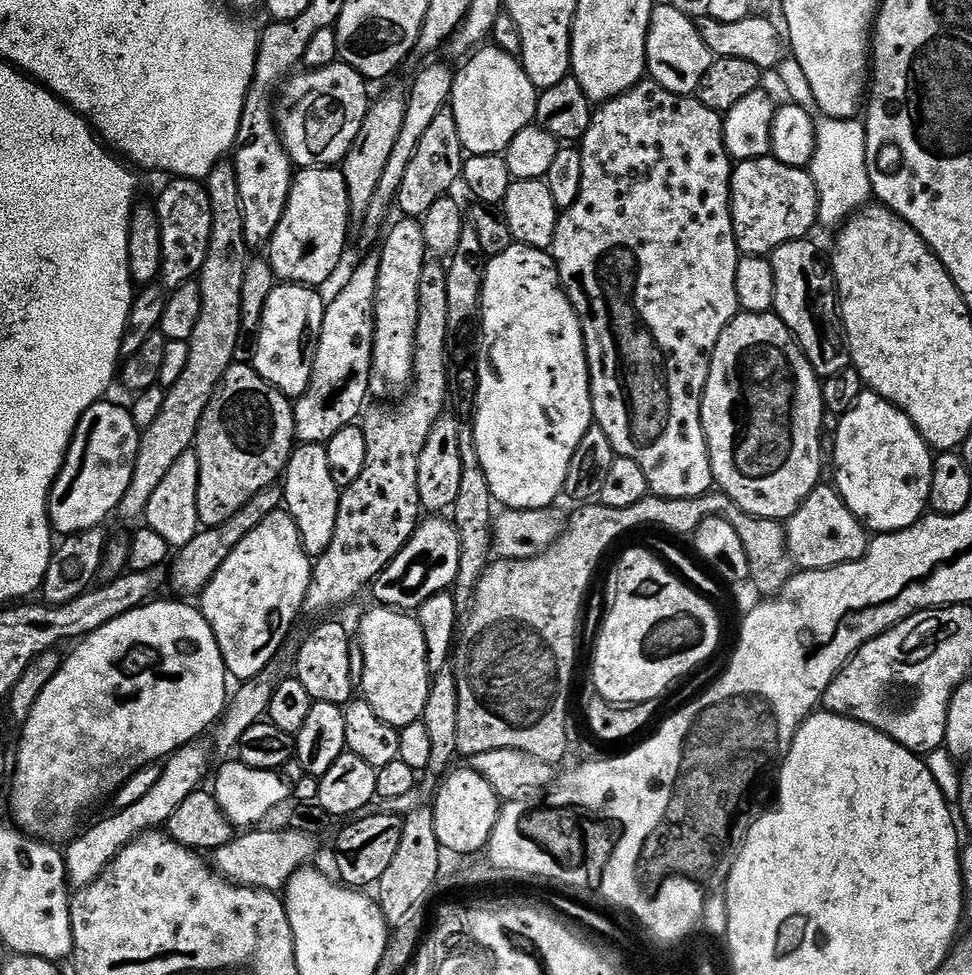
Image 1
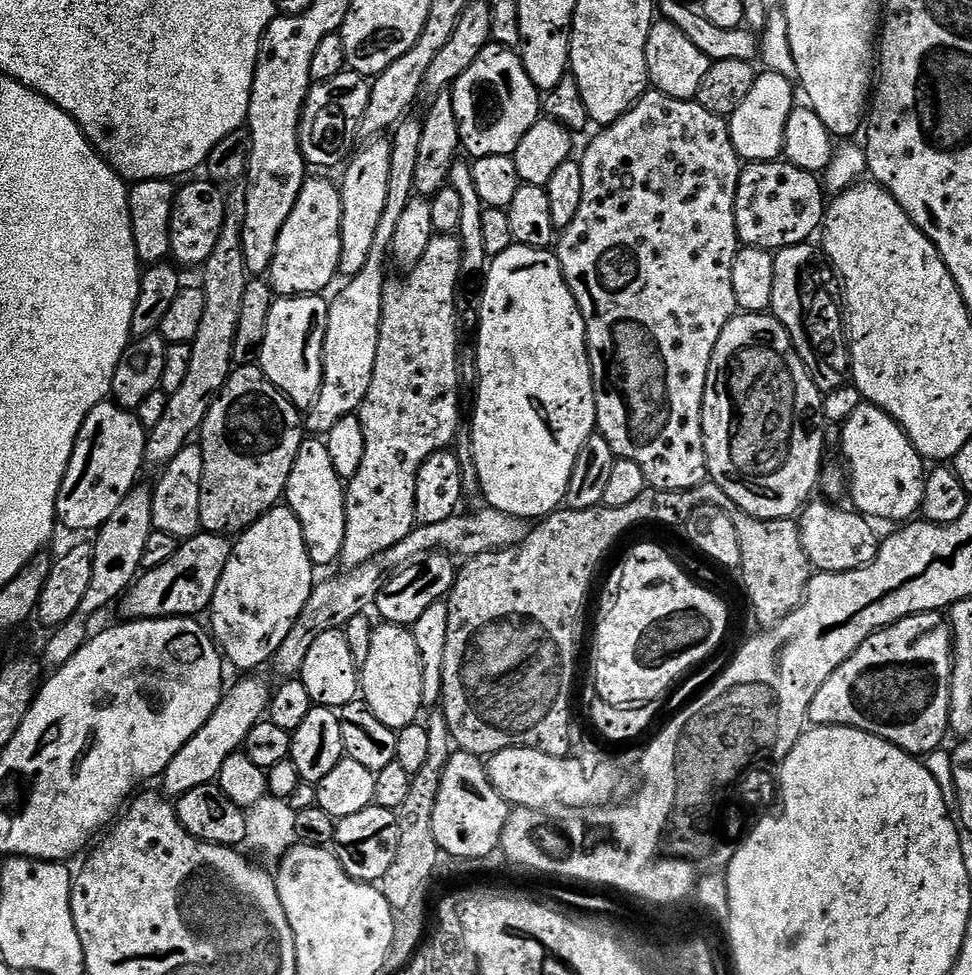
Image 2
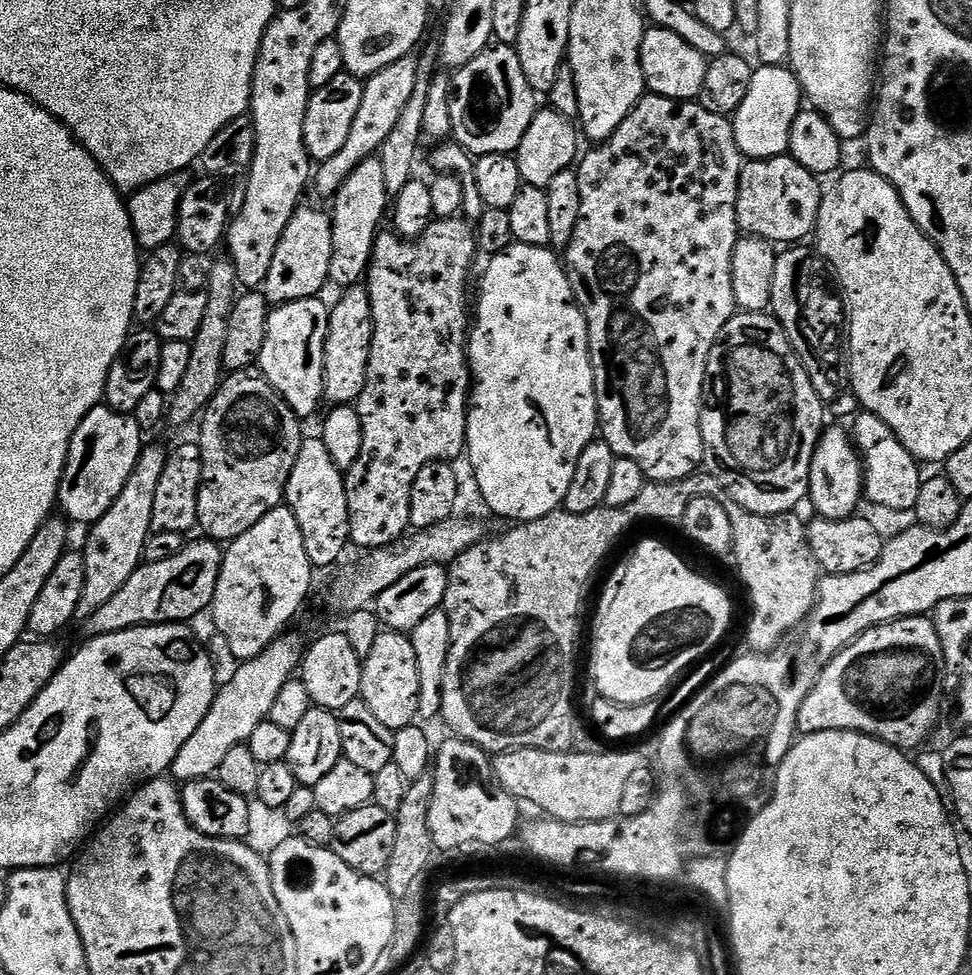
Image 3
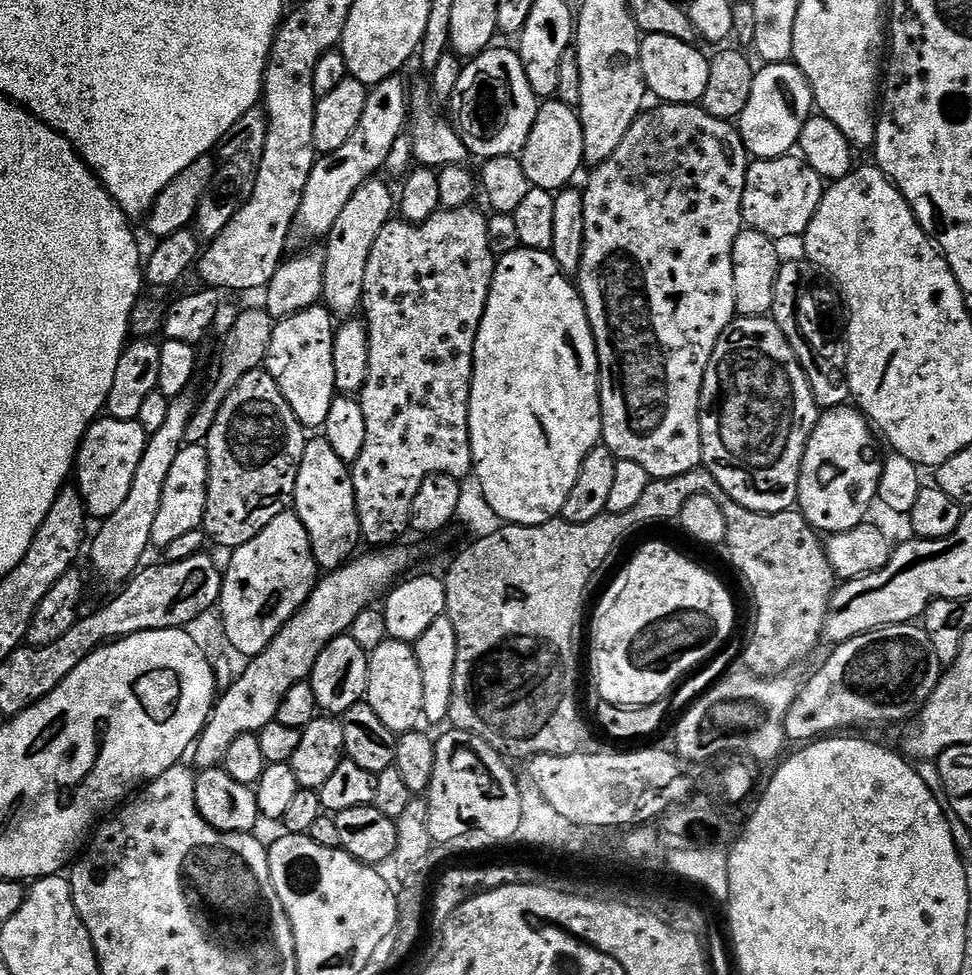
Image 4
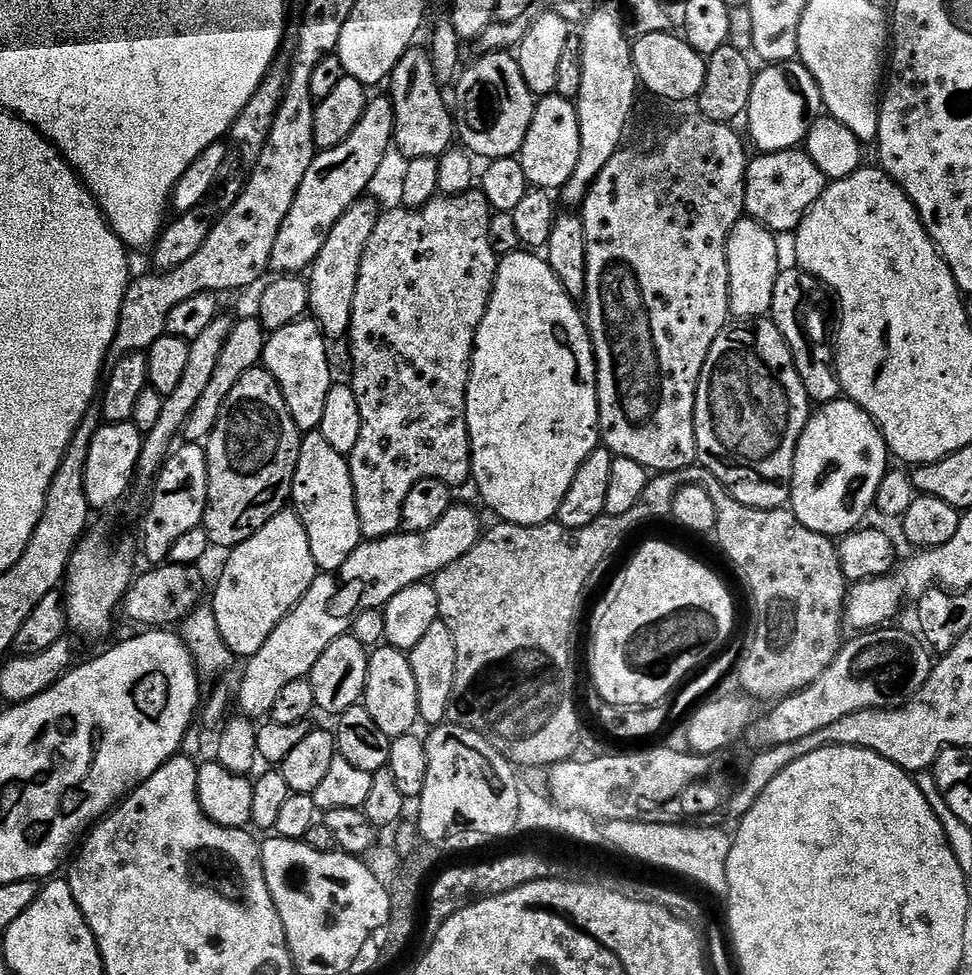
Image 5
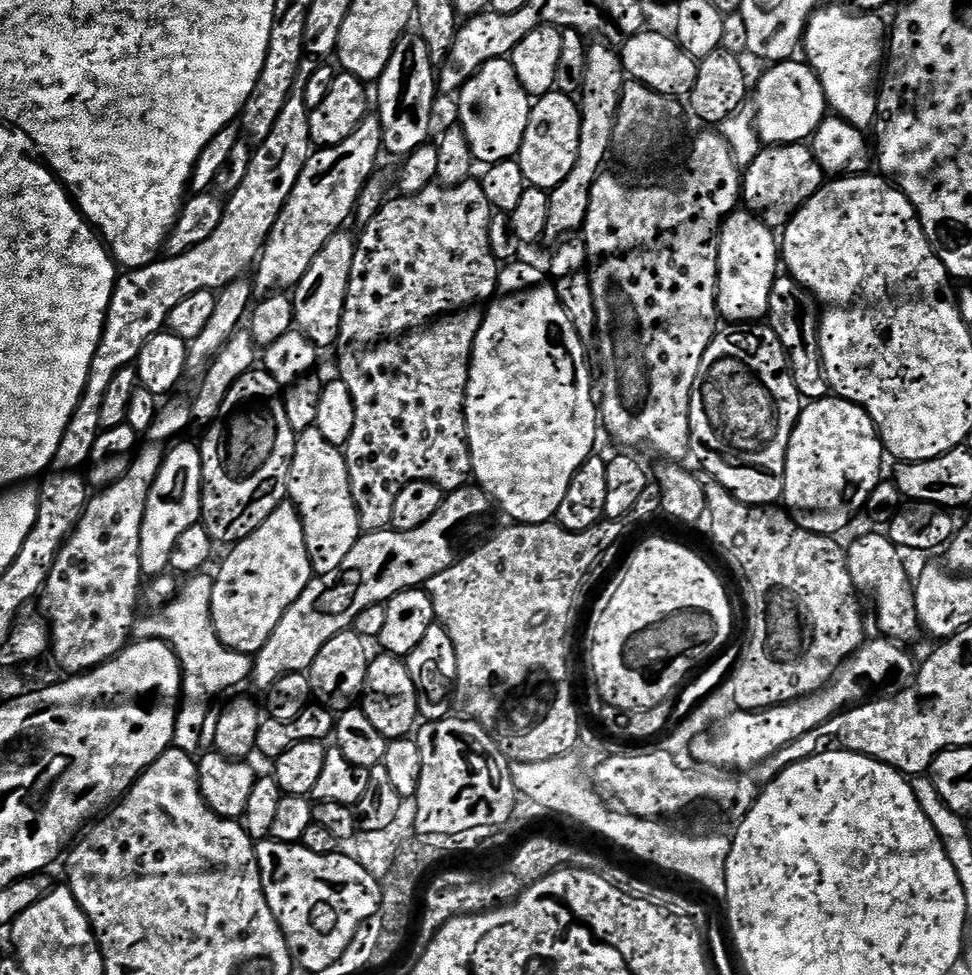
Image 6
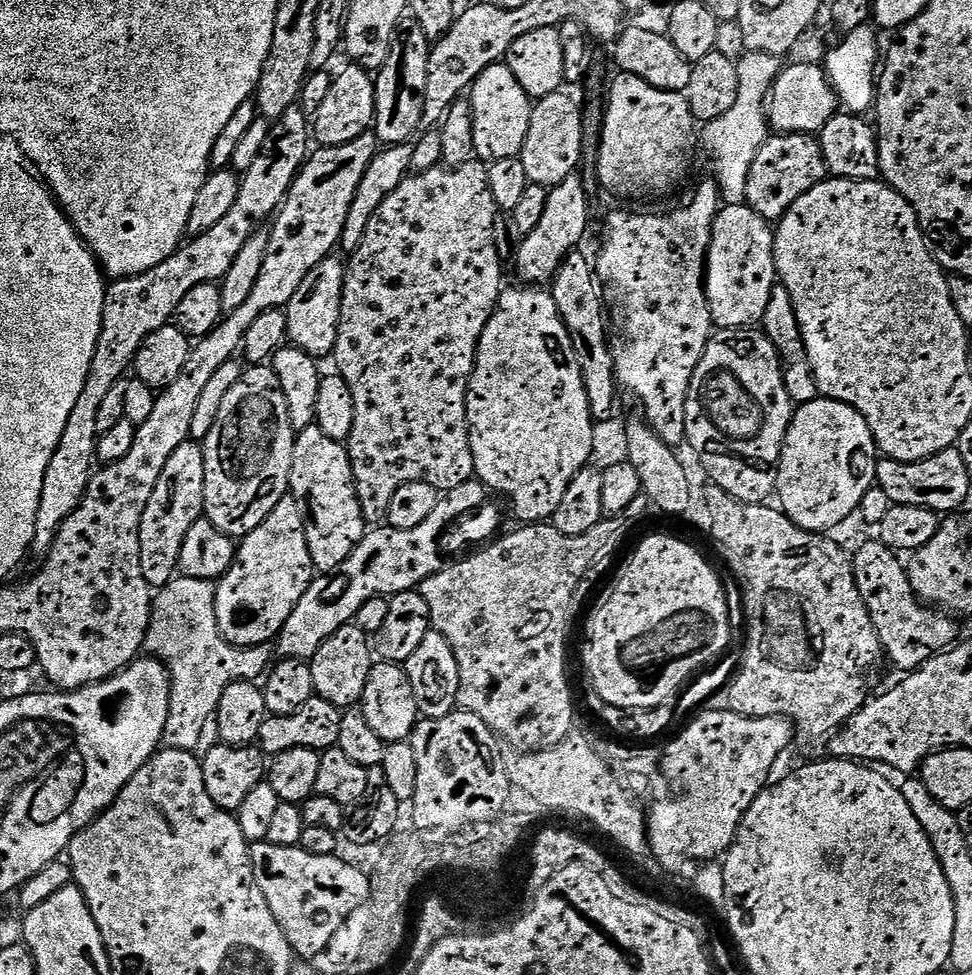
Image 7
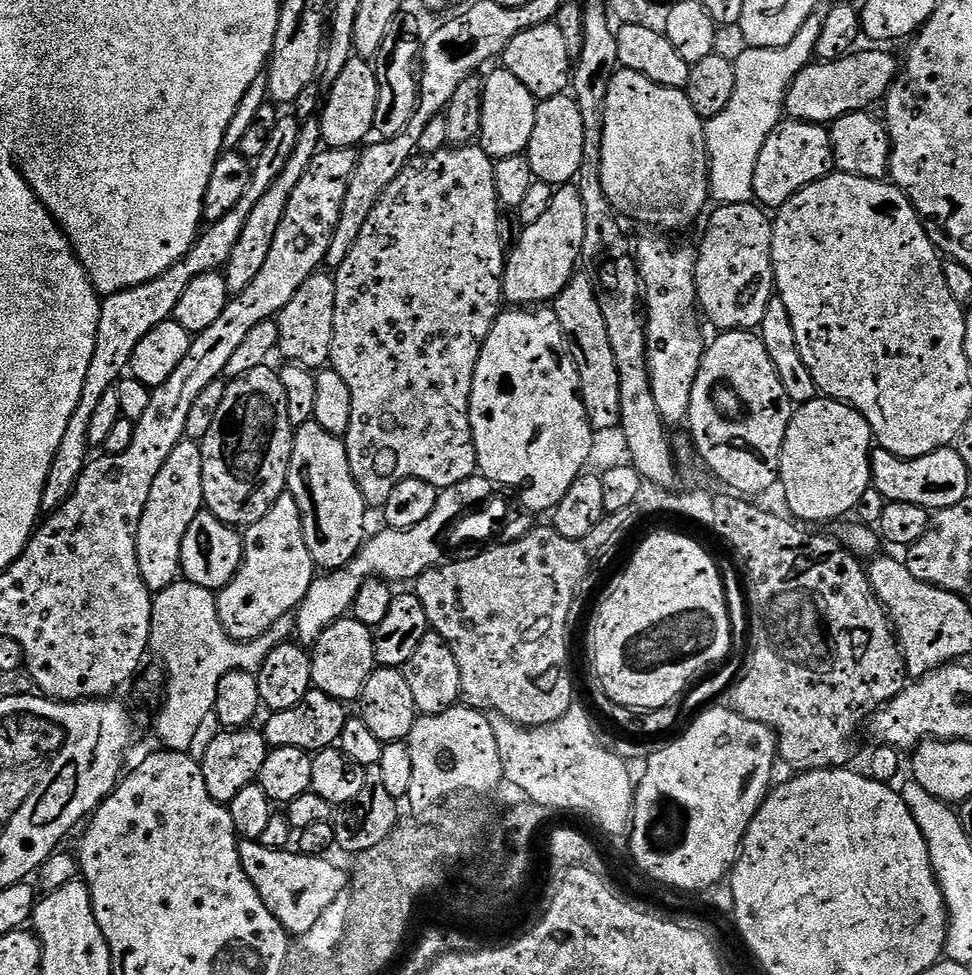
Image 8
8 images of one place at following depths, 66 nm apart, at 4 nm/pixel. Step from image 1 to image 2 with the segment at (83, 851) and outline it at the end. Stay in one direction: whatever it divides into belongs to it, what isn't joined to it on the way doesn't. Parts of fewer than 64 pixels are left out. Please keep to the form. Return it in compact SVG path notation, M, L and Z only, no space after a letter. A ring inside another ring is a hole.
M240 680L231 688L232 685L221 695L220 705L214 714L210 714L202 730L198 730L198 734L194 734L194 738L190 738L190 742L186 742L178 754L174 754L170 766L166 766L162 783L165 788L163 791L169 797L179 798L198 786L213 783L219 777L222 762L226 762L230 754L241 751L250 730L254 730L254 726L265 719L270 703L270 687L266 681Z

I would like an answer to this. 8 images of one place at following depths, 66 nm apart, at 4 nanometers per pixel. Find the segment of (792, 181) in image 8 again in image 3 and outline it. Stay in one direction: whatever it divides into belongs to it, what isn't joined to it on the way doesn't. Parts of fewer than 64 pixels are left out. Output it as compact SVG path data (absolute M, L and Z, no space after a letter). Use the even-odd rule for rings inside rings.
M785 154L783 156L775 156L769 160L753 160L749 159L747 163L741 167L740 170L740 185L738 186L738 202L736 203L736 220L740 224L740 232L750 235L757 236L763 240L768 240L773 246L796 246L804 240L813 235L816 227L816 219L818 218L818 210L820 209L820 201L822 199L822 187L820 188L821 181L817 177L812 175L810 170L806 170L806 166L802 166L798 161L792 159L791 155Z

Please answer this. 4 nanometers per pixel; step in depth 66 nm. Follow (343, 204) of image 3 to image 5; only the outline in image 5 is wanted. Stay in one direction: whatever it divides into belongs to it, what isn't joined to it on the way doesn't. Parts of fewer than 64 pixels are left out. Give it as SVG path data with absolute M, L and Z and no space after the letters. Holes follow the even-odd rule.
M361 198L334 222L334 230L326 238L326 246L312 263L308 281L308 312L319 324L329 341L349 335L354 310L354 290L358 286L358 270L362 266L362 254L368 249L370 234L380 221L382 208L369 198Z

